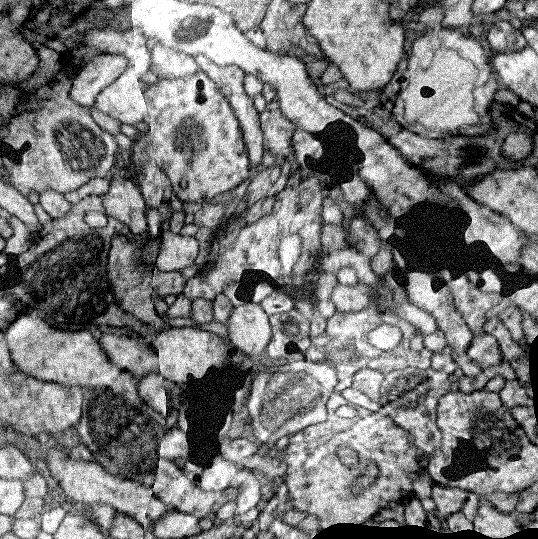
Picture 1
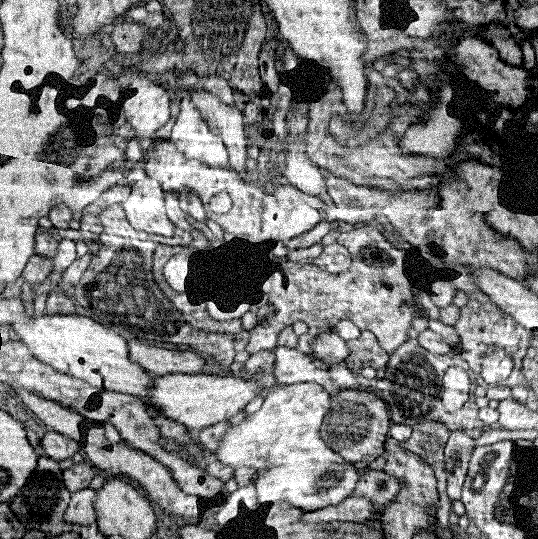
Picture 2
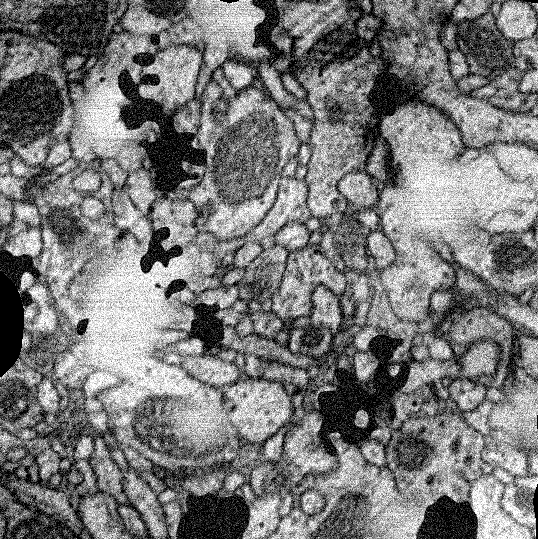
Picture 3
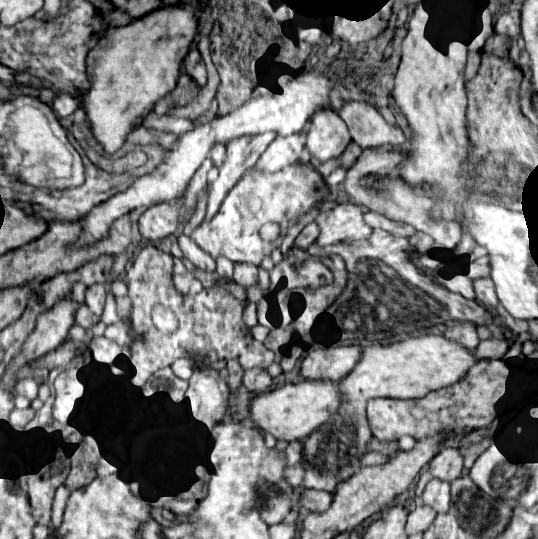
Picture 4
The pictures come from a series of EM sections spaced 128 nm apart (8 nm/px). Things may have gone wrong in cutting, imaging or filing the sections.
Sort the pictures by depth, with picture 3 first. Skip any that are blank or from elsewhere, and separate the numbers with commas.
3, 1, 4, 2

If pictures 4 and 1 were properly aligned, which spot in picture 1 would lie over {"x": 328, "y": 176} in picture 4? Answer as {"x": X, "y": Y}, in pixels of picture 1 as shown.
{"x": 134, "y": 139}

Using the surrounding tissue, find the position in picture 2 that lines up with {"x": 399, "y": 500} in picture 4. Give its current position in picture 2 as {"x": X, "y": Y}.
{"x": 118, "y": 489}

